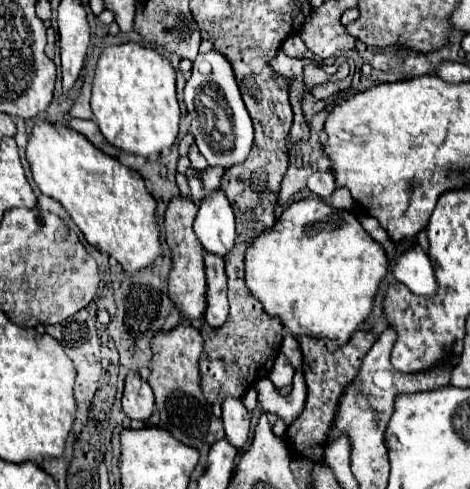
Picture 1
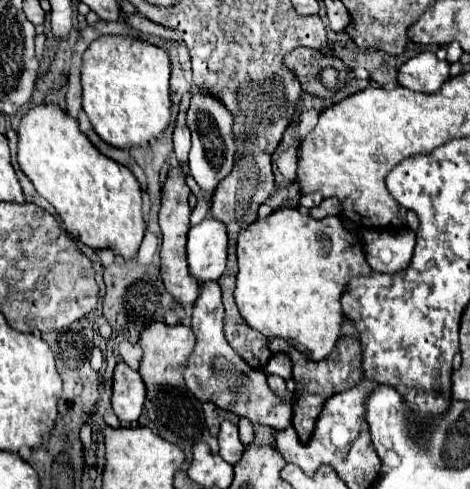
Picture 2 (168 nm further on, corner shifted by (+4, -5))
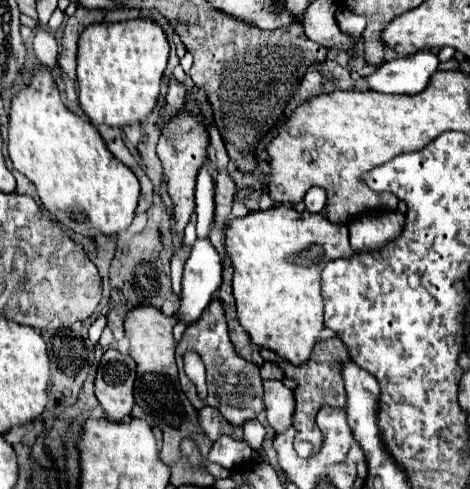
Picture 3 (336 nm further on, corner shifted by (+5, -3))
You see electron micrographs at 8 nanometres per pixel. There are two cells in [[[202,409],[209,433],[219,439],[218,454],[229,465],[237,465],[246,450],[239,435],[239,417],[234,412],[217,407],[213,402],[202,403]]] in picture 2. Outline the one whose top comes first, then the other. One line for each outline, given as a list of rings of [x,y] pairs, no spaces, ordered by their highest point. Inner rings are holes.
[[[213,402],[202,403],[206,426],[211,436],[218,437],[220,424],[225,420],[230,420],[233,424],[238,425],[239,417],[231,411],[223,410],[217,407]]]
[[[230,420],[221,422],[218,439],[220,447],[218,454],[229,465],[237,465],[237,462],[241,460],[243,451],[246,450],[240,439],[238,425],[233,424]]]

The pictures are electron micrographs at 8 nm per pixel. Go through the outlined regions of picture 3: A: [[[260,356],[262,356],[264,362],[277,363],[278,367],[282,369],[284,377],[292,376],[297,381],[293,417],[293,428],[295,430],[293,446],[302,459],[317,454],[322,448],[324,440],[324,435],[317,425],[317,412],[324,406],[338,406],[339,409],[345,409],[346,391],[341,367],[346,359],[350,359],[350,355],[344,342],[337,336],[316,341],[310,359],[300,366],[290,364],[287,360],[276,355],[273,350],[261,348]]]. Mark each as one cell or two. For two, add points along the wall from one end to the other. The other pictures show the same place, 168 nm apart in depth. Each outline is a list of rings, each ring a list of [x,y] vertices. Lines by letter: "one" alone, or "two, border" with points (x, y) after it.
A: one

